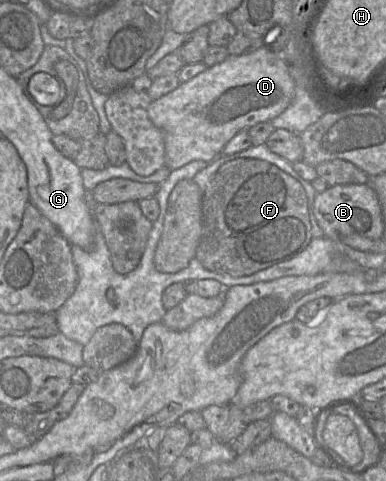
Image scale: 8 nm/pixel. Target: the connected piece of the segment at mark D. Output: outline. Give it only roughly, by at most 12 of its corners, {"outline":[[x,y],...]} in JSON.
{"outline":[[264,46],[152,101],[165,166],[212,162],[293,100]]}

